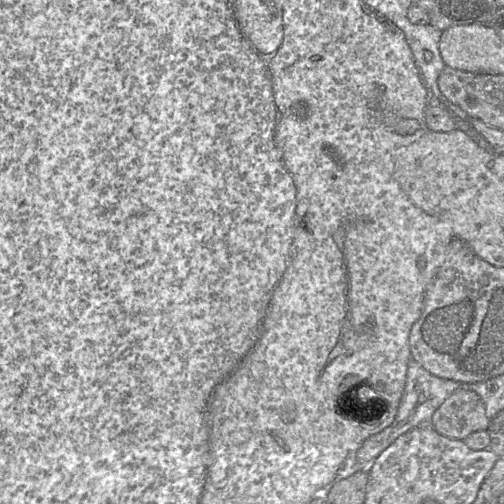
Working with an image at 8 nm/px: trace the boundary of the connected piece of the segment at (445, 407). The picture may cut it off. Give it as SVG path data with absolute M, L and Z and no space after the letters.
M458 390L433 414L430 425L440 435L464 440L476 431L488 430L490 420L481 397L472 390Z

